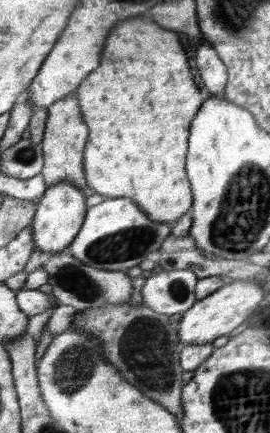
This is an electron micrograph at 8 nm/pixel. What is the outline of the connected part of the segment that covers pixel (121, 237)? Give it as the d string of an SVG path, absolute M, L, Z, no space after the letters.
M107 197L101 204L89 207L84 225L69 245L69 251L83 264L101 270L127 271L127 268L141 264L147 254L159 251L159 246L171 234L172 225L169 222L155 222L129 198Z

